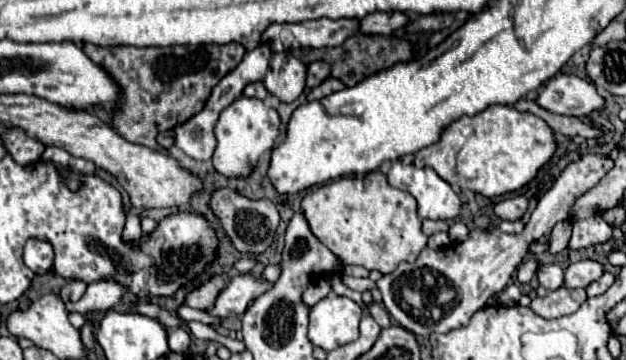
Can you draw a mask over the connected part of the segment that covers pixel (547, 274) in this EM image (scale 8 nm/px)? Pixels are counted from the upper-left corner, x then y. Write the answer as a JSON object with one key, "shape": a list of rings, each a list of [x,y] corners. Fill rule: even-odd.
{"shape":[[[547,264],[537,270],[539,284],[547,290],[557,290],[563,286],[563,270],[557,264]]]}

